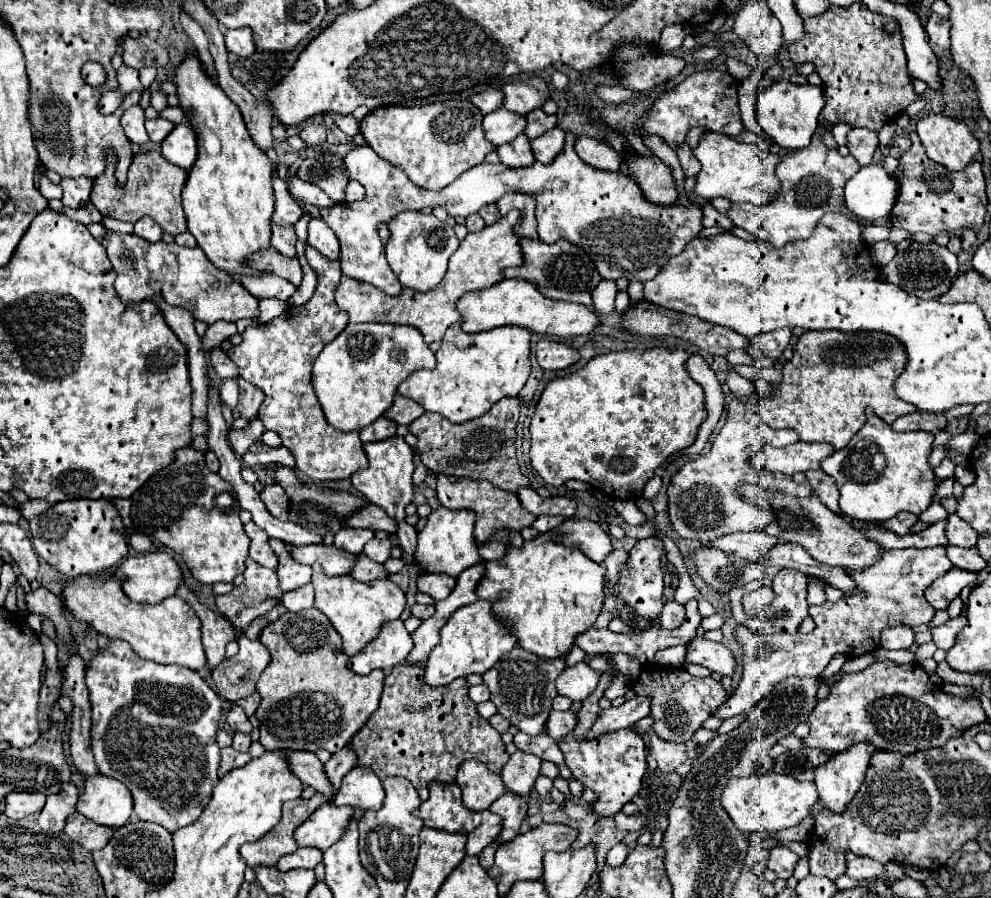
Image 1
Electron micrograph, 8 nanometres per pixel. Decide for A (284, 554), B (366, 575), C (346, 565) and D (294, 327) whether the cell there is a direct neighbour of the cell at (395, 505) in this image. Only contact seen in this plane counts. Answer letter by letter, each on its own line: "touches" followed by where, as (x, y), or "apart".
A: apart
B: apart
C: apart
D: touches (367, 462)

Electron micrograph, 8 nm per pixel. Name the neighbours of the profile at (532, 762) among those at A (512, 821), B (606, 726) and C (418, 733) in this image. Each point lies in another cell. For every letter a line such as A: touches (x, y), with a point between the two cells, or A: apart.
A: touches (517, 794)
B: apart
C: touches (504, 764)

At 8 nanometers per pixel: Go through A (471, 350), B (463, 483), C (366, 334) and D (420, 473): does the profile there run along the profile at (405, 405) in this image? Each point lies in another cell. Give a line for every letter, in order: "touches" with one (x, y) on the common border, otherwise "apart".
A: touches (414, 400)
B: apart
C: touches (390, 405)
D: apart

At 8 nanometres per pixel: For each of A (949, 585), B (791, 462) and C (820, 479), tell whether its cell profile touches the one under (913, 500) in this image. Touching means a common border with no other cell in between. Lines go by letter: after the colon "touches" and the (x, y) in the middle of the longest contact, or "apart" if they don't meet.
A: apart
B: touches (826, 457)
C: touches (836, 486)

